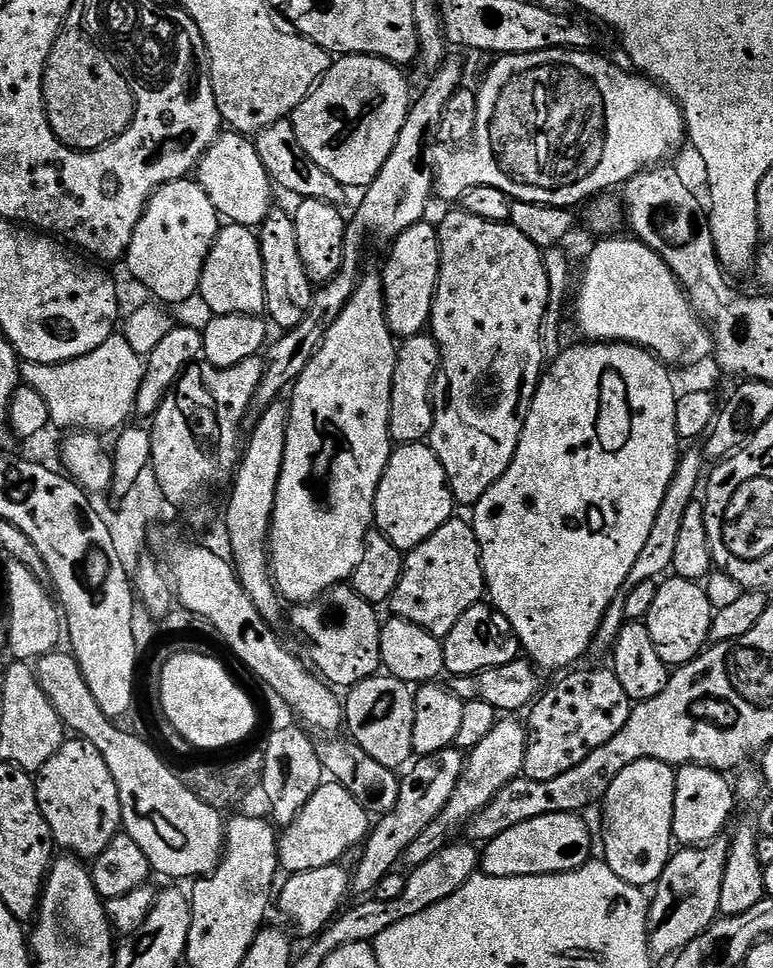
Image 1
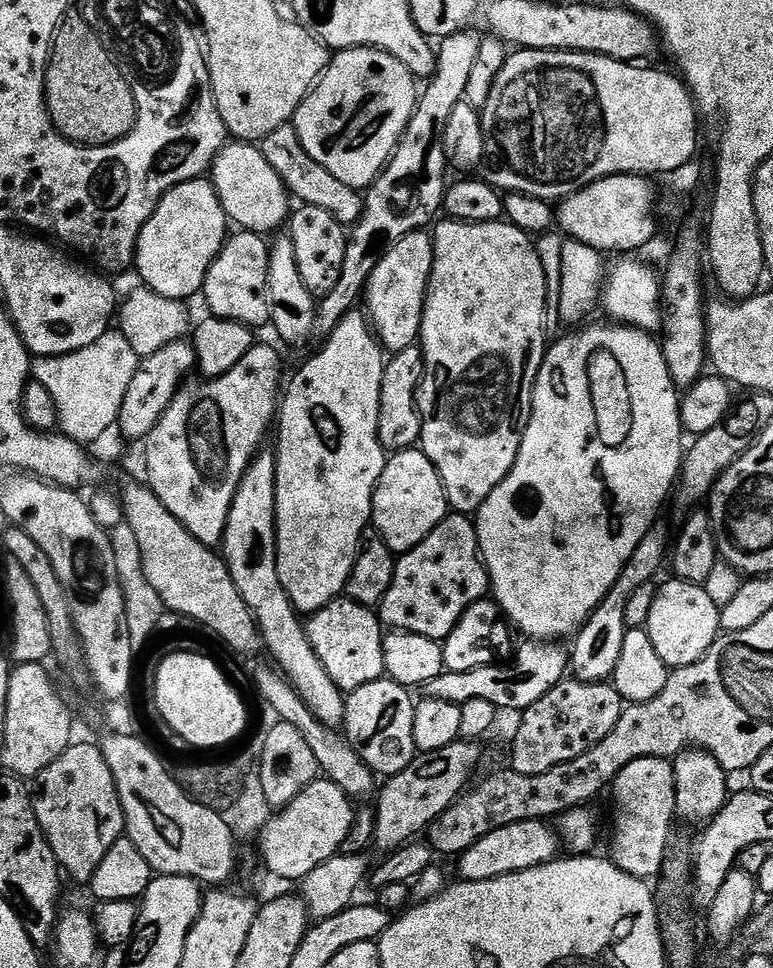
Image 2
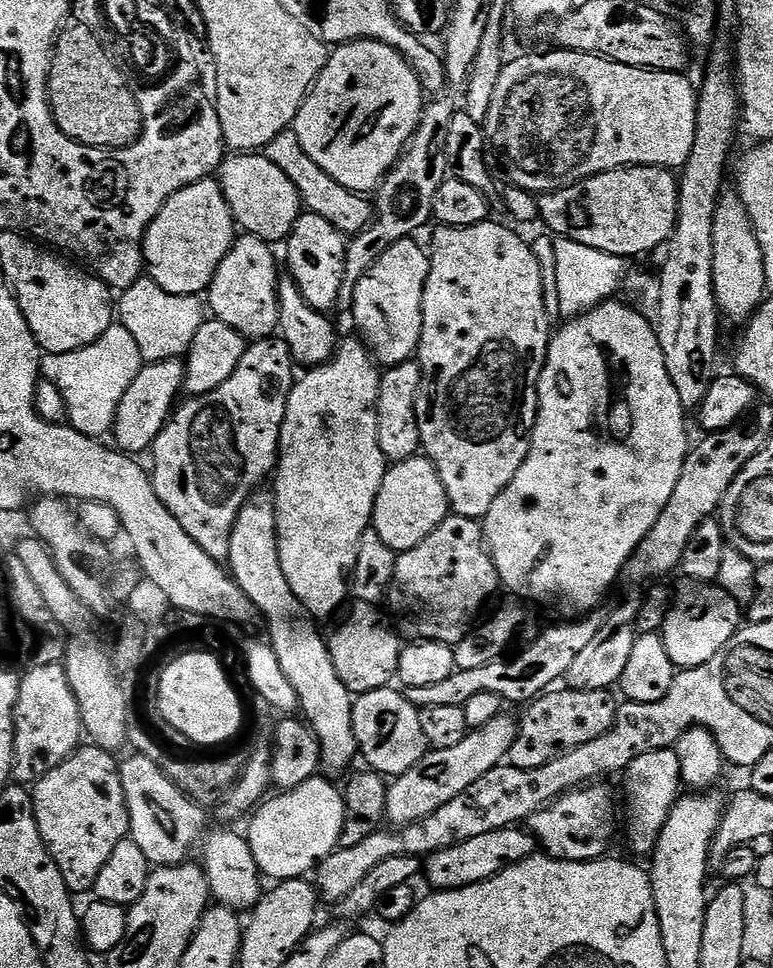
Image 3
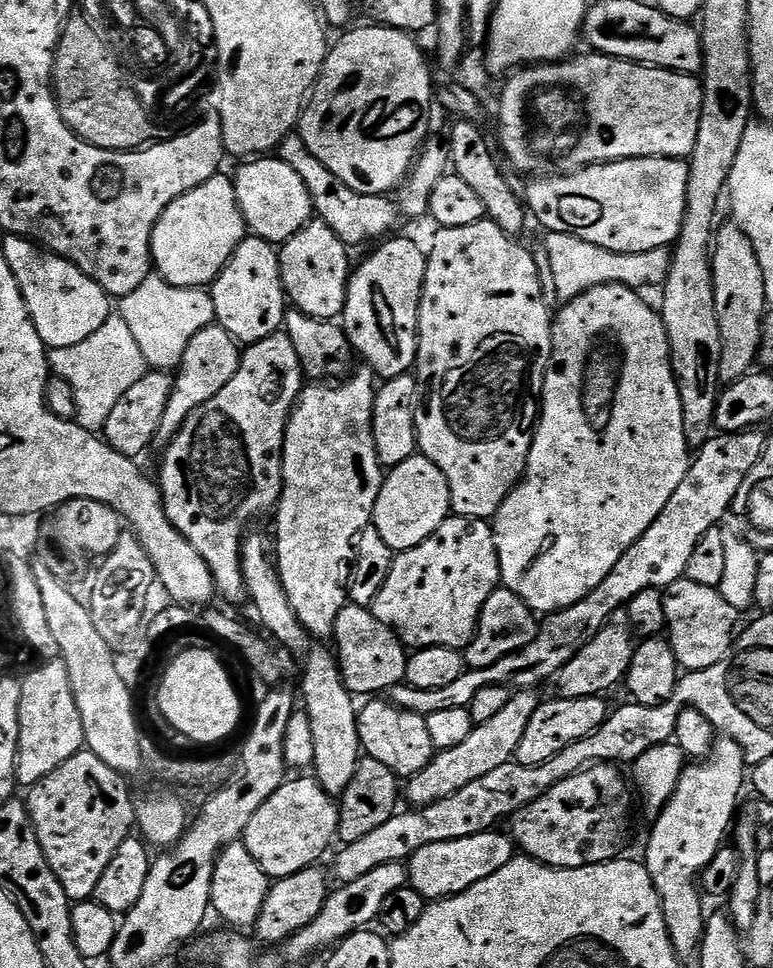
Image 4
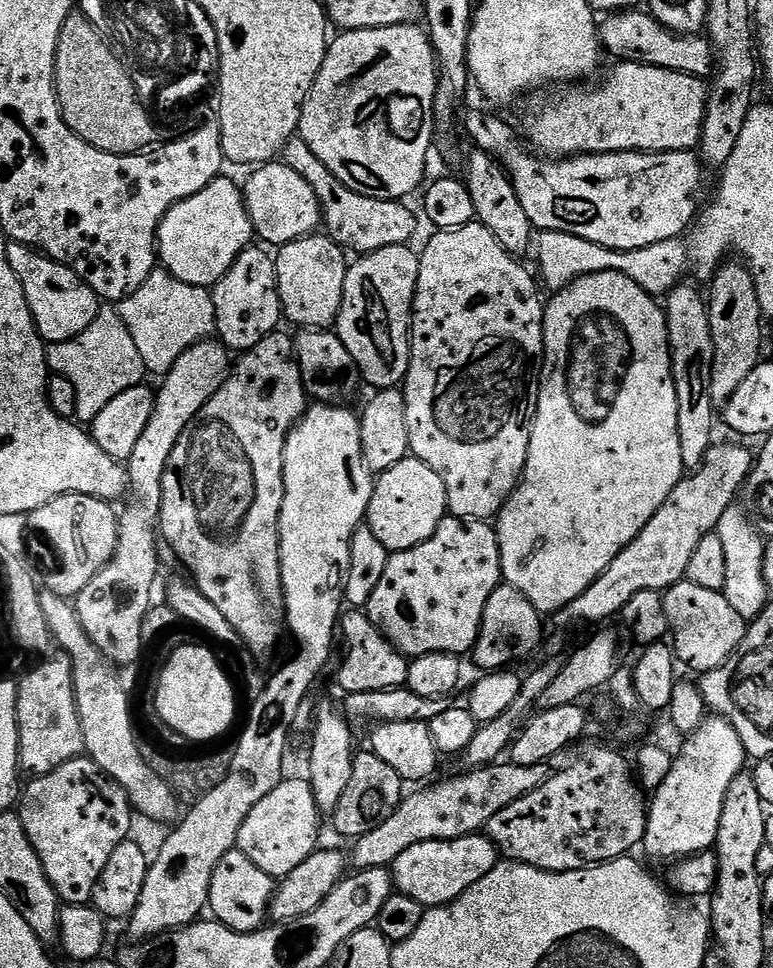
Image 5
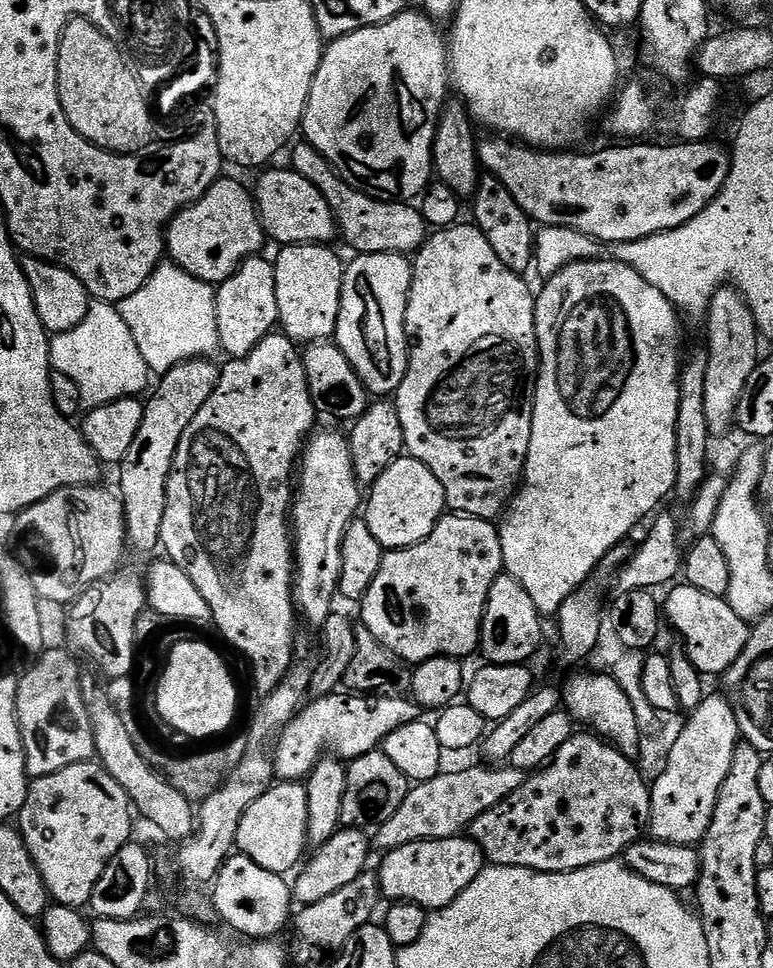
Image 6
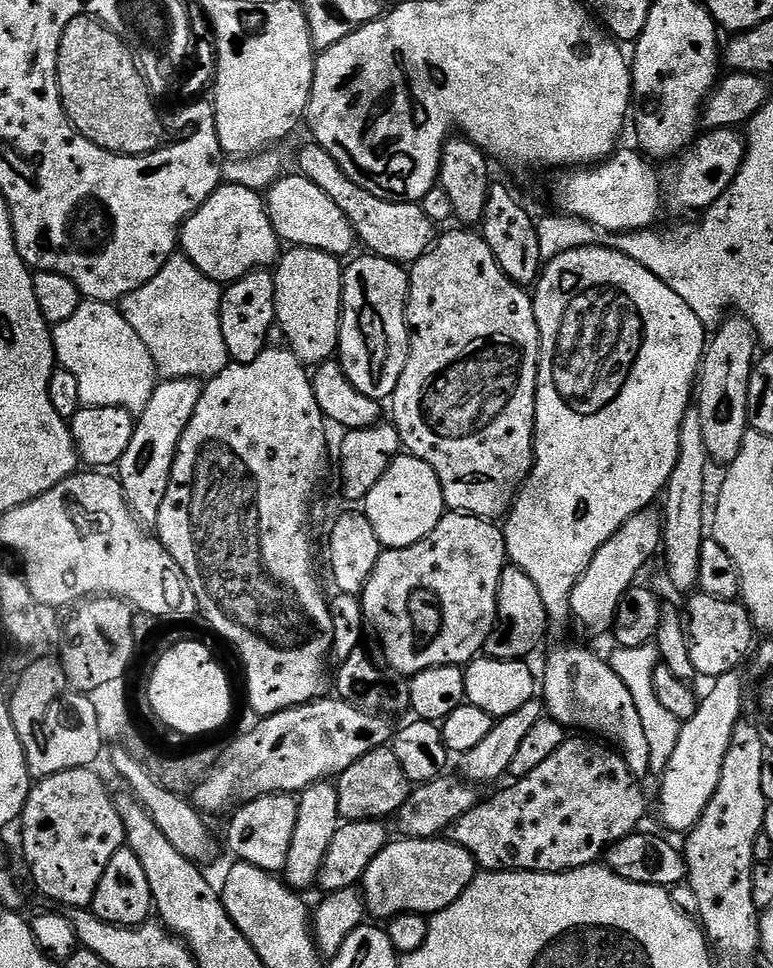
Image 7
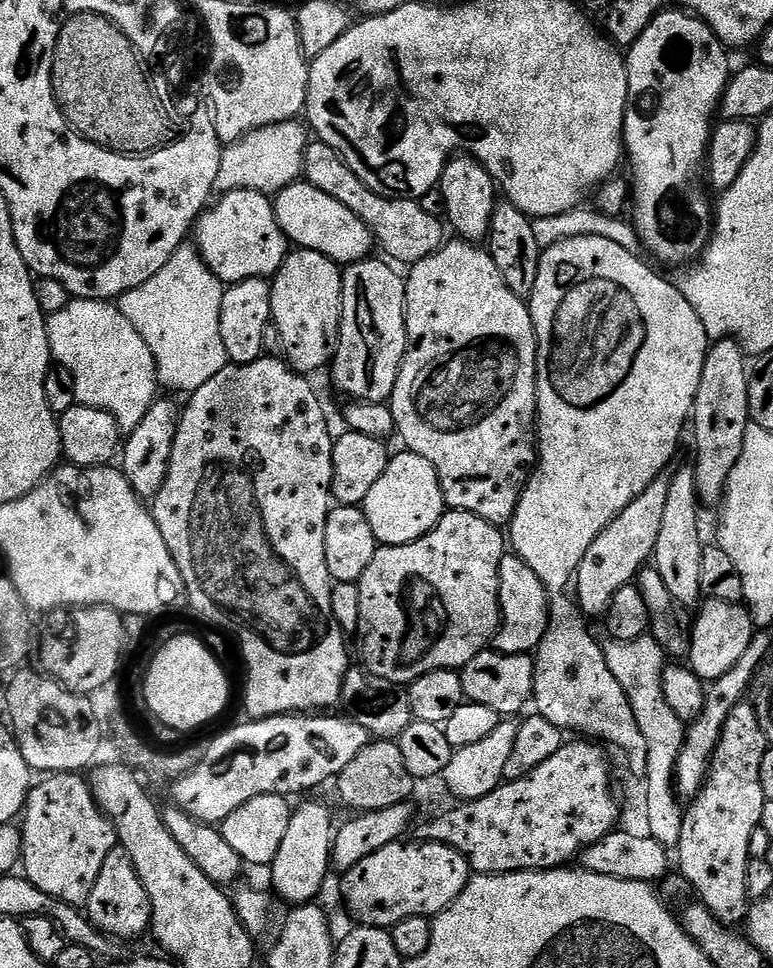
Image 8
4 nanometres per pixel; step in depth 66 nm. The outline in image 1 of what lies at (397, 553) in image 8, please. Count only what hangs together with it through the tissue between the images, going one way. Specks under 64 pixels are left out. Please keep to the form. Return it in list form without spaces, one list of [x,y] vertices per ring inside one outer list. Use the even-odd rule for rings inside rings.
[[[467,519],[448,520],[441,528],[433,527],[428,537],[405,555],[400,581],[392,591],[392,597],[387,600],[386,608],[392,611],[389,613],[395,619],[409,620],[412,624],[427,626],[432,630],[447,630],[458,617],[466,614],[466,610],[470,610],[470,606],[481,603],[485,596],[484,567],[480,561],[480,543],[476,529]]]

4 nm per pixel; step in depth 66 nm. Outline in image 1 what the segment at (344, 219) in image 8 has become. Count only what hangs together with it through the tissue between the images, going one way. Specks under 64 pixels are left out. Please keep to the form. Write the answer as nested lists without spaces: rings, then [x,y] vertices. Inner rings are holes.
[[[225,131],[209,145],[198,165],[198,183],[228,224],[259,229],[274,207],[274,185],[266,174],[266,166],[262,166],[262,158],[258,158],[255,143],[238,132]]]

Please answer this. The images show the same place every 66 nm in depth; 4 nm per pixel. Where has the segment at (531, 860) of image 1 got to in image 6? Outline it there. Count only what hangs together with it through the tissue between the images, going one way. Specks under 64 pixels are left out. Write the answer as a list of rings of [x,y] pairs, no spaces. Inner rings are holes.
[[[463,835],[445,840],[419,840],[406,846],[398,846],[387,853],[380,864],[378,879],[383,899],[388,902],[405,900],[429,910],[445,908],[462,890],[478,878],[484,867],[484,851],[472,839]]]

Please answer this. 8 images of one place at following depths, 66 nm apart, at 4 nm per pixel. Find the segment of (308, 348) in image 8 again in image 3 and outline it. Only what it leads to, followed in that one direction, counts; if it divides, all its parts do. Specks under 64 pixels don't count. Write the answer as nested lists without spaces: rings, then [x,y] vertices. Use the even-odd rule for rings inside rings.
[[[305,211],[296,219],[296,226],[292,230],[292,235],[286,241],[286,247],[288,247],[287,275],[292,277],[292,280],[298,286],[298,290],[302,290],[302,296],[306,298],[309,306],[325,314],[331,313],[331,308],[335,309],[340,303],[340,291],[344,281],[344,267],[346,266],[346,254],[348,253],[344,233],[339,232],[334,226],[330,226],[330,222],[326,222],[326,218]]]

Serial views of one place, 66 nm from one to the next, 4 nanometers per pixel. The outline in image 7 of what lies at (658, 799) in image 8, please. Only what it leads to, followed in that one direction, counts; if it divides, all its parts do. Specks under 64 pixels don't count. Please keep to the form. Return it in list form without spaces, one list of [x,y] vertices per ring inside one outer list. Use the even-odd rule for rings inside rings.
[[[643,644],[640,647],[619,647],[608,661],[632,695],[641,717],[644,737],[650,747],[650,771],[653,775],[659,776],[664,772],[671,755],[674,754],[682,723],[675,718],[674,714],[671,714],[670,710],[663,709],[662,704],[657,700],[657,694],[654,693],[653,672],[660,663],[659,652],[652,644]]]

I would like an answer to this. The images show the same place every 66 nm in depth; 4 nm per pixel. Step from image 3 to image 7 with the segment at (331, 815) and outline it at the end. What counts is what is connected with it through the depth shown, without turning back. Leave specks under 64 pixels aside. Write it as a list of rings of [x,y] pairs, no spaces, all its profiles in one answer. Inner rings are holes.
[[[288,794],[259,796],[257,800],[241,803],[232,814],[232,821],[228,824],[228,848],[236,855],[235,859],[258,866],[269,874],[279,873],[286,862],[286,854],[290,854],[294,822],[298,822],[296,800]]]

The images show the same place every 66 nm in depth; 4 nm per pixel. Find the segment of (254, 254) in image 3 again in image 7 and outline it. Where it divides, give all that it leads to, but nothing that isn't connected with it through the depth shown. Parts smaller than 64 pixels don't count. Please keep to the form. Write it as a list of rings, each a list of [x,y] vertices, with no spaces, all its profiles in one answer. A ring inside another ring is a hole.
[[[257,270],[227,285],[220,297],[220,321],[229,357],[238,364],[254,362],[264,352],[269,343],[268,331],[276,324],[275,275],[268,270]]]

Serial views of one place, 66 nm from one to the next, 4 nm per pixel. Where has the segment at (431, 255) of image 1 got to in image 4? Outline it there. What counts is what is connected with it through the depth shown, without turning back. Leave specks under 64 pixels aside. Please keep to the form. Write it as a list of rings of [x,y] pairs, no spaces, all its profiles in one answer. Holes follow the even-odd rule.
[[[400,236],[397,240],[388,238],[379,245],[377,252],[372,252],[360,265],[355,265],[348,282],[348,293],[342,313],[342,327],[352,343],[353,353],[360,356],[365,365],[381,381],[392,380],[405,375],[416,363],[416,323],[420,309],[420,295],[426,278],[428,258],[425,249],[419,248],[412,240]]]

